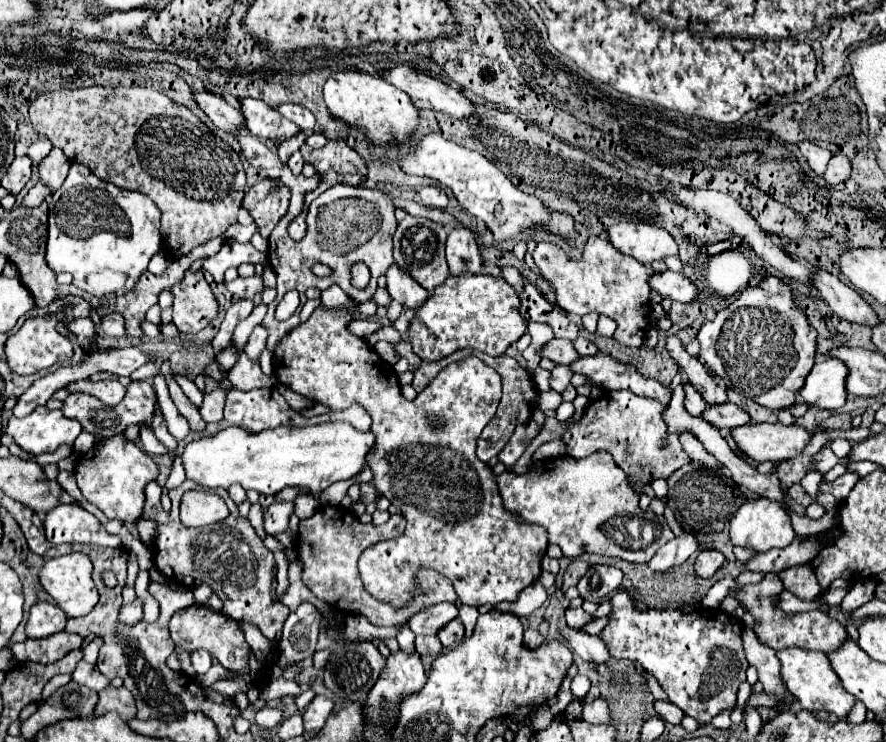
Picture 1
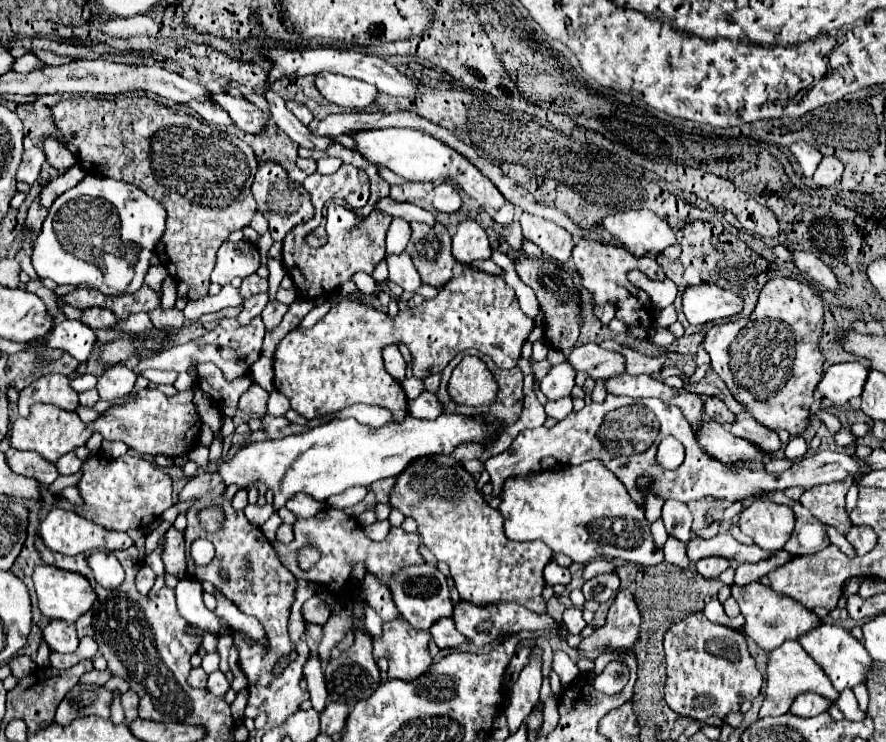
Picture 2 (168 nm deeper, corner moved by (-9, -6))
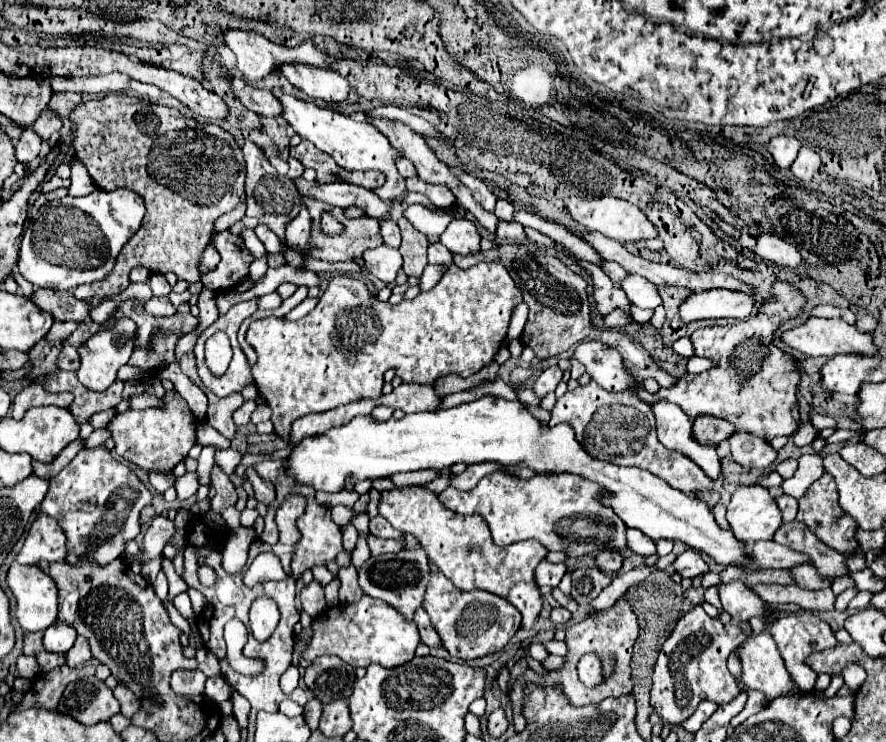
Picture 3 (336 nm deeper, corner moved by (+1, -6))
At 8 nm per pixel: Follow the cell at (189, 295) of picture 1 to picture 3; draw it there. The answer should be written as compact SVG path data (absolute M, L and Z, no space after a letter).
M106 94L100 100L76 104L70 112L70 122L74 136L74 154L86 166L94 184L102 190L128 188L140 194L146 204L146 218L142 222L142 228L122 248L122 254L118 256L110 278L94 284L82 284L74 290L74 296L86 300L90 296L104 298L122 292L128 286L130 270L138 264L144 264L154 274L174 272L180 280L186 280L188 284L198 282L198 266L214 234L214 222L222 214L234 210L242 202L244 194L246 162L242 156L242 148L236 144L234 136L216 124L202 124L198 120L182 116L174 108L152 104L144 98L128 94Z

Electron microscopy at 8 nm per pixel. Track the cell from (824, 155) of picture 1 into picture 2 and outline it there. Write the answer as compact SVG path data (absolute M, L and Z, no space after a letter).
M794 142L794 144L790 144L790 152L792 152L794 158L798 160L804 176L806 176L806 178L812 178L816 166L818 166L820 160L822 160L822 154L820 154L814 146L810 146L808 142Z

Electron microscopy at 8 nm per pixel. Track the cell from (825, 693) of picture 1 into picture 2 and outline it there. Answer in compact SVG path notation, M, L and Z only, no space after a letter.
M788 640L776 650L768 654L768 664L766 664L766 698L760 708L760 716L774 716L774 714L786 714L790 710L790 704L798 694L804 692L816 692L832 702L838 698L838 692L830 684L828 676L822 672L822 668L802 650L802 646L796 640Z

